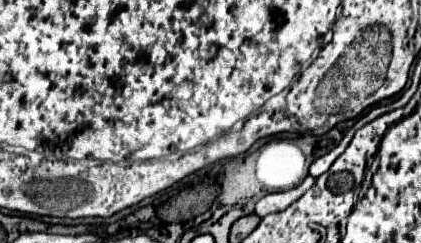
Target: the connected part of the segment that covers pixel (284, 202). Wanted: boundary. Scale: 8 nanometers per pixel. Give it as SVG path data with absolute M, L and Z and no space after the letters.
M308 175L298 187L294 187L294 189L290 189L290 191L270 193L270 195L262 197L262 199L256 203L256 215L258 215L258 217L266 217L266 215L270 215L270 213L284 211L284 209L290 207L294 201L298 201L314 183L316 183L316 179L314 179L312 175Z

